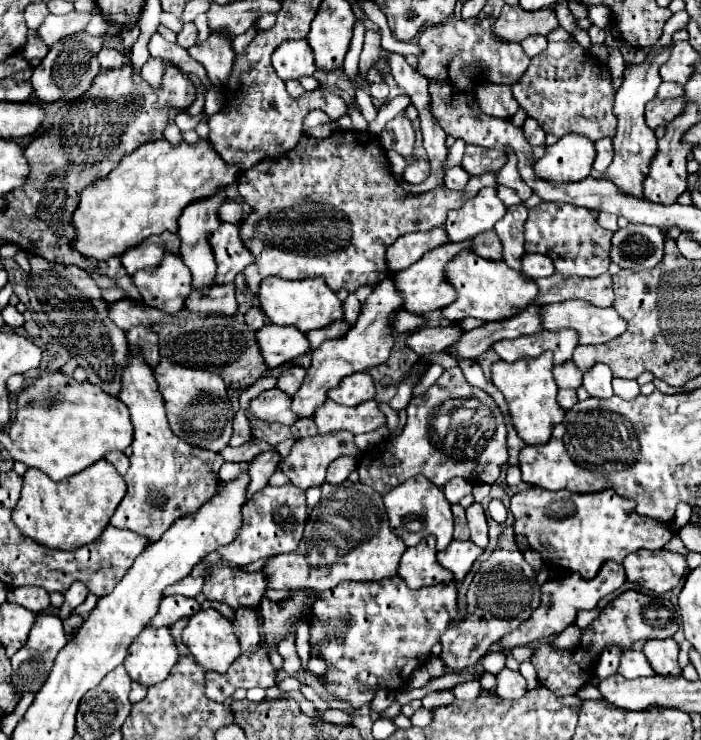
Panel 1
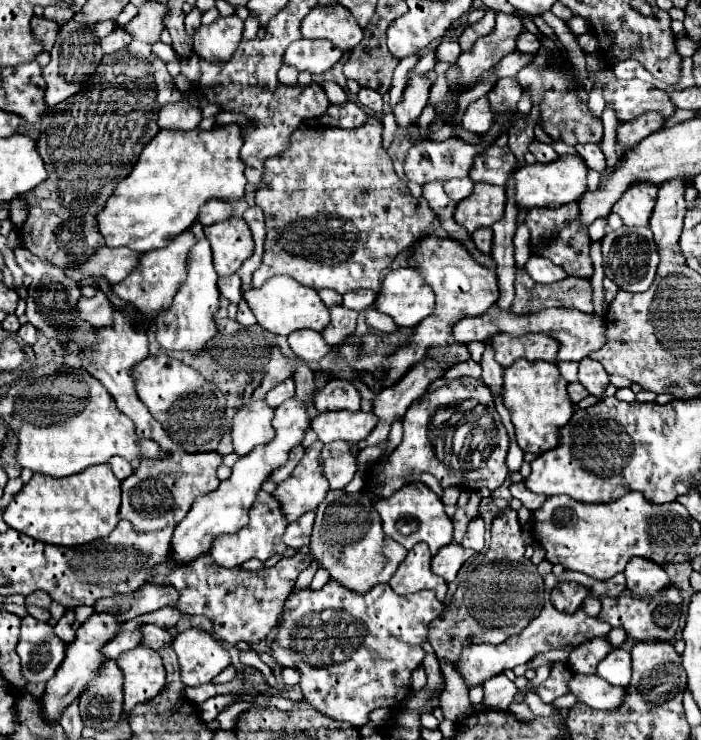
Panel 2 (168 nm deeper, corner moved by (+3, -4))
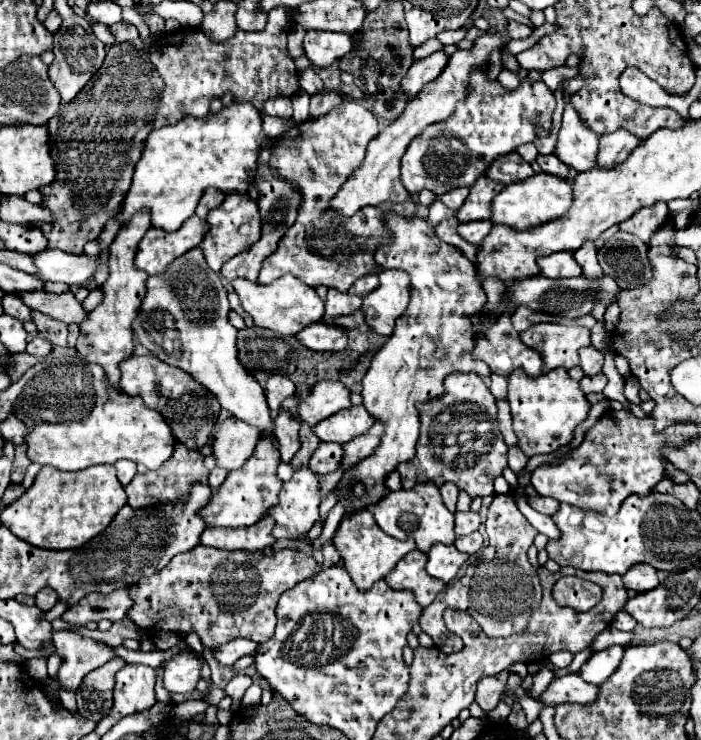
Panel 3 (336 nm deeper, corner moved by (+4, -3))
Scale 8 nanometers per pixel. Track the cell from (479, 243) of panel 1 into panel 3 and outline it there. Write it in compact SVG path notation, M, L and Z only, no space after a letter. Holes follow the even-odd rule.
M482 220L480 222L466 222L466 224L458 226L458 234L464 240L468 240L468 242L478 246L484 240L484 236L490 232L490 228L492 228L490 220L486 220L486 222L482 222Z

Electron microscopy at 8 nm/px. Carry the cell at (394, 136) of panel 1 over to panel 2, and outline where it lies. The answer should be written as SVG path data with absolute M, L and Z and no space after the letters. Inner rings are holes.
M415 75L409 81L401 101L393 107L393 115L399 129L409 129L409 125L413 125L413 121L421 115L423 107L429 103L427 101L429 89L431 89L431 81L427 81L423 75Z

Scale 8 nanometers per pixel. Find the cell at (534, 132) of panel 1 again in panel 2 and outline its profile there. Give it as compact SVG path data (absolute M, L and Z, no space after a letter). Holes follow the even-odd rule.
M533 139L533 143L529 145L529 151L531 151L531 153L537 157L537 161L541 161L541 163L549 163L549 161L557 159L555 149L553 149L551 145L547 145L547 143L537 141L537 139Z

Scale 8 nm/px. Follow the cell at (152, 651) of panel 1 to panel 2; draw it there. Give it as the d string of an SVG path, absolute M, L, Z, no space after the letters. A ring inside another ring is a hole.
M139 645L119 655L119 669L125 675L125 711L131 711L137 703L145 703L161 693L165 687L165 667L157 651Z

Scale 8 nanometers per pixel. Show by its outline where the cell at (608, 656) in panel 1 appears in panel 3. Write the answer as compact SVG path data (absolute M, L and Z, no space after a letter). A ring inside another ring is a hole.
M618 612L612 624L614 624L618 630L626 630L626 632L630 632L630 630L634 630L634 628L636 628L636 624L638 624L638 622L636 622L628 612Z

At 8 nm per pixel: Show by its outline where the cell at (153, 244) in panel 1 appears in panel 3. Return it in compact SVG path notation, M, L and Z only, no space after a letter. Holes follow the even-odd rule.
M56 248L40 250L32 256L32 260L36 262L36 276L40 276L44 282L64 282L68 286L86 284L98 266L98 256L72 256Z

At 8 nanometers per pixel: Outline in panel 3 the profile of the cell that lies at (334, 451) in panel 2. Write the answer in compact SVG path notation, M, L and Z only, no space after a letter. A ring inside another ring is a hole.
M320 444L310 458L310 470L316 474L330 474L340 468L342 446L340 444Z

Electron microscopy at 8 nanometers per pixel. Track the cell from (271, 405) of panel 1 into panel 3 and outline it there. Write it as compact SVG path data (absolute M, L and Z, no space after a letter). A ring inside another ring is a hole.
M226 418L214 432L212 440L216 464L228 472L238 470L252 456L258 440L258 430L254 426L236 418Z

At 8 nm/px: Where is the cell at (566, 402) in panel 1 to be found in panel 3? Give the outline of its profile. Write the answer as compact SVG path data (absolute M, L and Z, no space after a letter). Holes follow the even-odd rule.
M600 372L600 374L592 376L592 378L584 376L584 378L580 380L580 388L584 390L584 394L588 394L588 392L602 392L604 386L606 386L606 382L608 382L606 376Z

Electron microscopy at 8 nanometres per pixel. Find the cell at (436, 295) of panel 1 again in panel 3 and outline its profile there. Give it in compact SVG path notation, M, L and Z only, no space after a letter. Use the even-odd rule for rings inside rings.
M384 270L378 276L380 286L364 296L362 312L376 334L392 336L396 318L402 316L410 302L410 278L400 270Z

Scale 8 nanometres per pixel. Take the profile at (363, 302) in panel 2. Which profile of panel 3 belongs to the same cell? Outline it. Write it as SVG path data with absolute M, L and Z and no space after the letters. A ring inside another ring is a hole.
M368 274L360 280L356 280L352 284L352 288L348 290L348 294L358 294L358 296L366 296L368 292L372 292L378 286L378 274Z

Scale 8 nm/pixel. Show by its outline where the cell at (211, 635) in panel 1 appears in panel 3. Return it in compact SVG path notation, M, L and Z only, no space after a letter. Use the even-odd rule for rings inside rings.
M180 652L162 668L162 684L168 692L188 694L200 680L200 660L192 652Z

